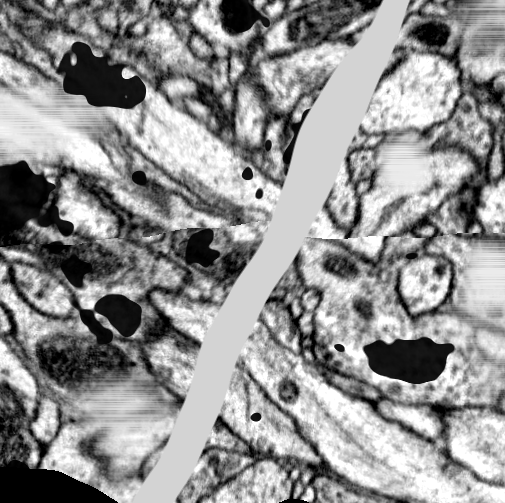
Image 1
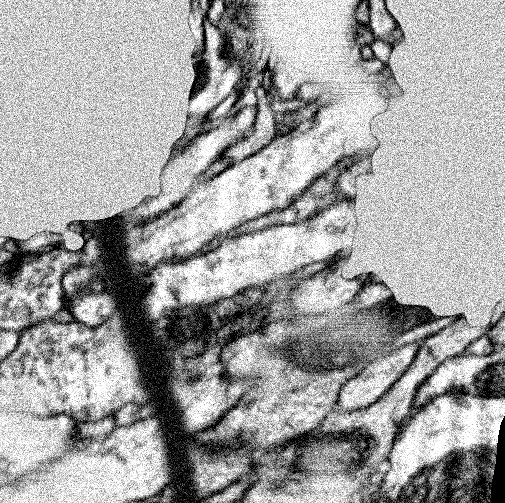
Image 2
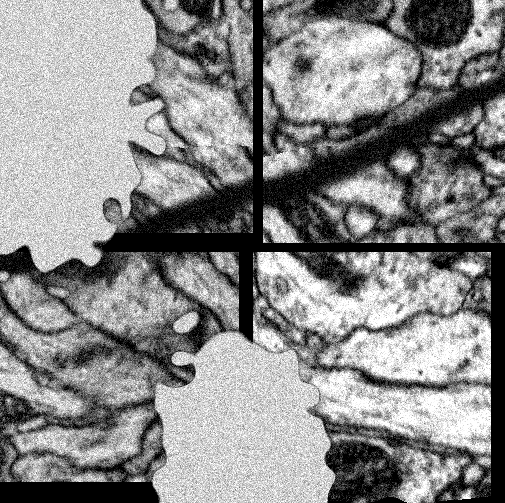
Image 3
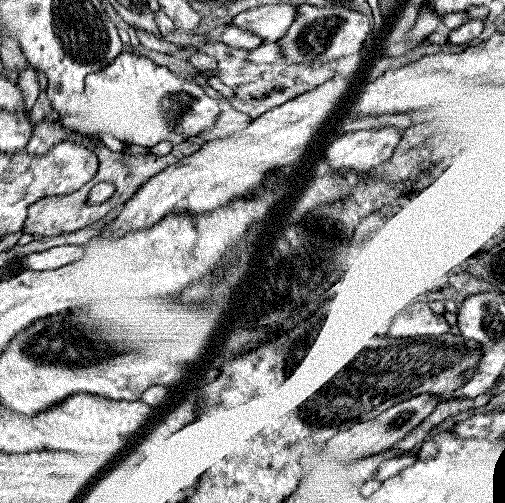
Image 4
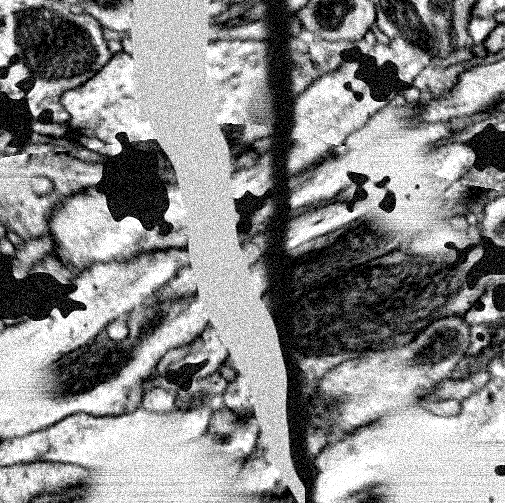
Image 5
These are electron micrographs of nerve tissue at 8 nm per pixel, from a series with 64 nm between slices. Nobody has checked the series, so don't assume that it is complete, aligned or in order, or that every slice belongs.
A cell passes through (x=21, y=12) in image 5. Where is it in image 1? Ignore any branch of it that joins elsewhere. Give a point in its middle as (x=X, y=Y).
(x=492, y=43)

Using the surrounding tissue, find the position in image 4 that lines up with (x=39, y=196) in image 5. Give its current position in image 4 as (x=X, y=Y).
(x=96, y=203)

